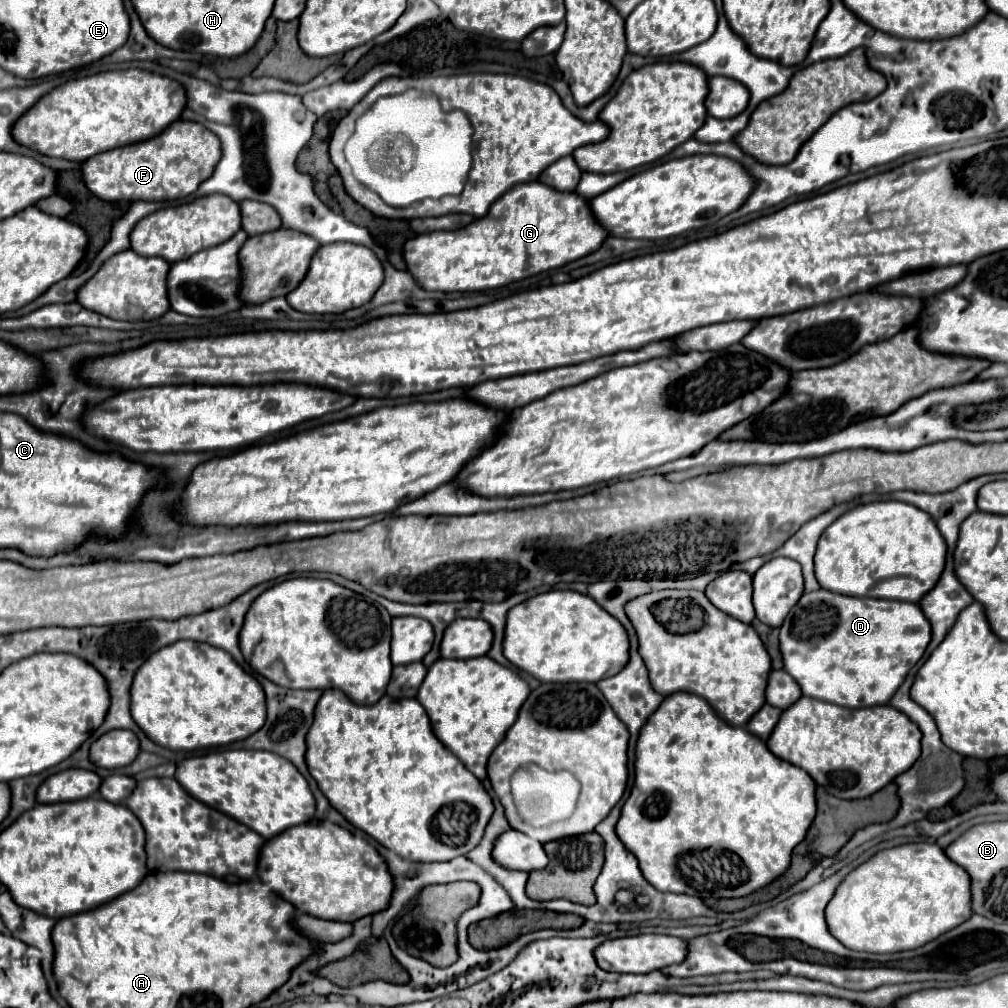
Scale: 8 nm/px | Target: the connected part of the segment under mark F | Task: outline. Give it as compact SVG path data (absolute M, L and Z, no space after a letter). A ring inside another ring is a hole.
M179 119L157 137L87 159L81 169L85 185L103 201L175 201L209 179L219 159L219 137L201 123Z

